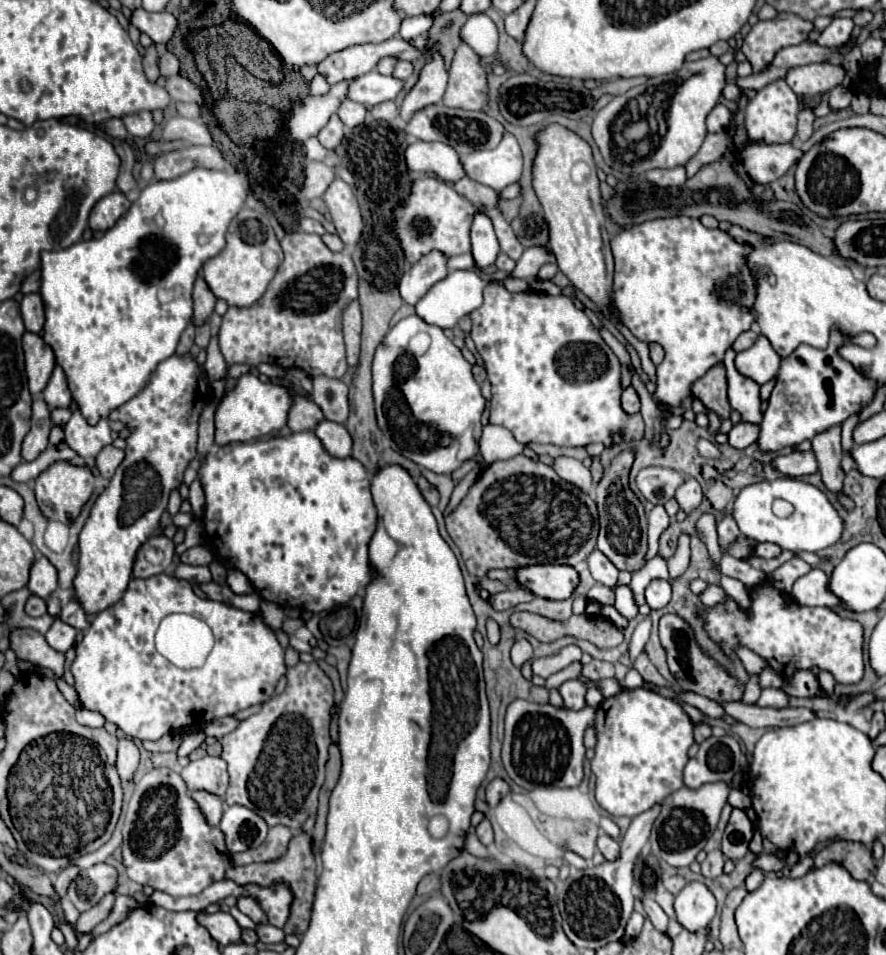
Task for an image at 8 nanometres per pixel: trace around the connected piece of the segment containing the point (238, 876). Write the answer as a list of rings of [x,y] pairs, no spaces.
[[[299,832],[291,838],[289,842],[289,848],[287,852],[277,858],[277,860],[271,860],[271,862],[253,862],[253,864],[247,864],[247,866],[229,866],[227,870],[227,878],[233,880],[233,882],[239,882],[239,884],[249,884],[249,882],[255,882],[259,886],[269,886],[273,882],[289,882],[291,888],[293,888],[293,894],[295,894],[295,900],[291,904],[291,916],[285,924],[285,934],[295,934],[295,936],[303,936],[307,926],[309,926],[309,920],[311,920],[311,908],[313,908],[313,892],[315,892],[315,868],[317,868],[317,862],[315,862],[315,842],[311,838],[311,834],[307,832]]]

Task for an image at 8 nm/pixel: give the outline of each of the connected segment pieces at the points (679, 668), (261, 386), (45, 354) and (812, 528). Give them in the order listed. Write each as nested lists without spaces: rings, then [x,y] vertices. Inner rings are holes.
[[[665,614],[665,616],[661,616],[661,620],[659,620],[659,638],[661,638],[663,648],[667,650],[669,670],[677,678],[677,682],[679,682],[679,686],[683,690],[701,694],[701,696],[705,696],[709,700],[715,700],[715,702],[741,700],[743,686],[735,678],[731,678],[727,674],[727,670],[723,670],[721,666],[717,666],[717,662],[713,658],[705,656],[699,650],[699,646],[695,644],[695,638],[693,638],[693,630],[677,614]]]
[[[247,374],[237,380],[237,386],[233,392],[229,392],[215,414],[215,442],[219,446],[227,442],[251,442],[263,436],[269,436],[273,432],[279,432],[287,426],[287,416],[291,408],[291,394],[287,388],[277,386],[273,382],[261,382],[257,376]]]
[[[25,332],[23,352],[25,352],[25,372],[29,378],[29,390],[33,396],[37,396],[49,382],[49,376],[55,368],[55,354],[51,346],[47,346],[47,342],[33,332]]]
[[[775,478],[775,480],[763,480],[751,486],[745,486],[733,506],[733,516],[739,524],[741,534],[747,538],[753,538],[755,542],[773,542],[779,544],[783,550],[791,552],[819,552],[827,546],[833,546],[845,528],[843,518],[839,516],[837,508],[831,504],[827,494],[819,490],[817,486],[803,482],[799,478]],[[775,498],[783,498],[791,502],[797,510],[789,518],[777,518],[771,512],[771,504]]]

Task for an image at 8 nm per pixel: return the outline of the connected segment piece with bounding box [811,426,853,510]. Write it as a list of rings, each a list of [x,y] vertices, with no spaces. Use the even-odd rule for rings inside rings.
[[[833,426],[831,430],[817,434],[813,440],[813,454],[819,462],[819,470],[823,476],[823,482],[829,490],[833,490],[835,494],[839,494],[841,504],[851,510],[853,502],[845,496],[841,496],[841,484],[843,484],[843,476],[845,472],[841,470],[841,458],[843,458],[843,450],[841,450],[841,426]]]

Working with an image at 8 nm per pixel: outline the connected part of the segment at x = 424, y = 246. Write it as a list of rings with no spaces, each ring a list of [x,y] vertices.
[[[433,176],[417,178],[411,186],[407,202],[403,204],[403,210],[399,210],[399,218],[395,218],[395,234],[399,234],[407,262],[415,264],[431,250],[443,250],[447,256],[471,252],[469,228],[475,212],[481,212],[481,208],[459,196],[451,184],[439,182]]]

